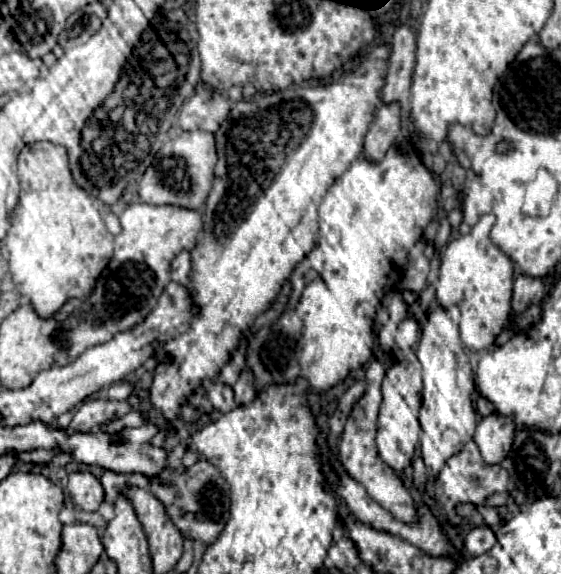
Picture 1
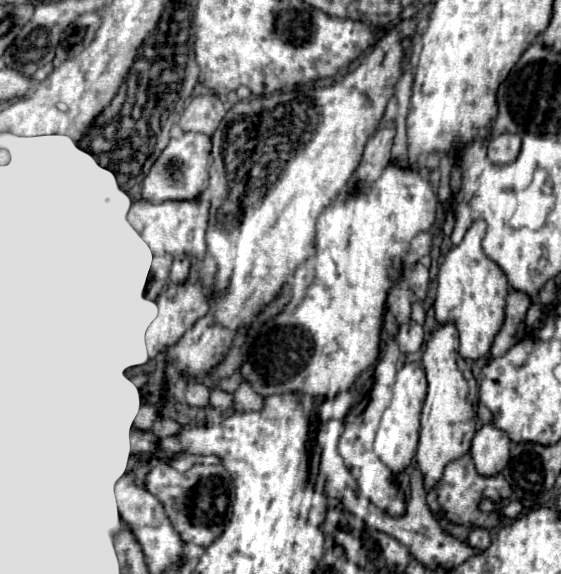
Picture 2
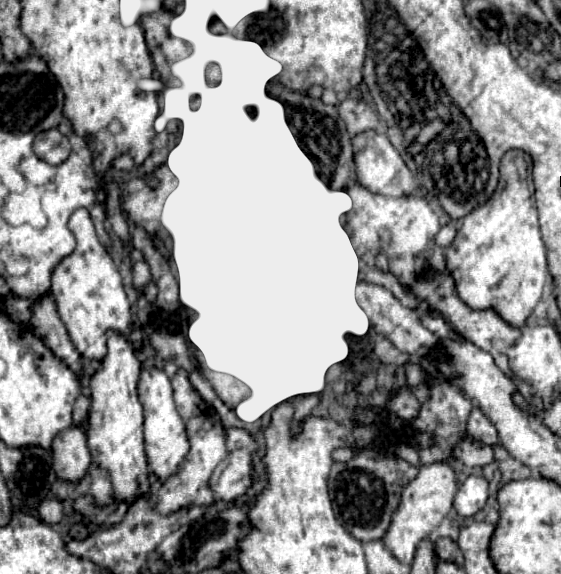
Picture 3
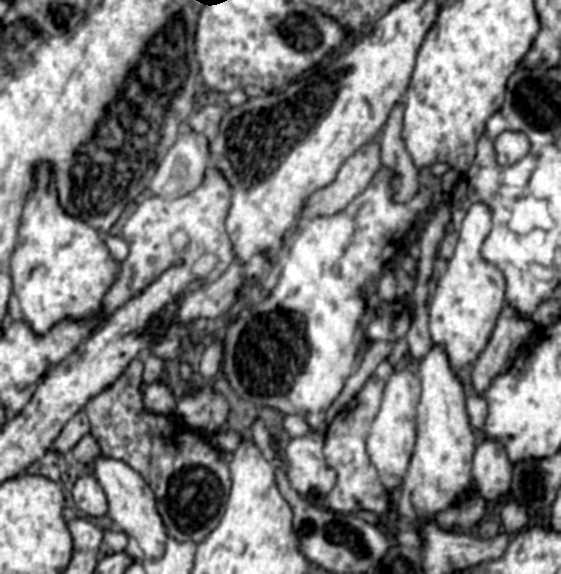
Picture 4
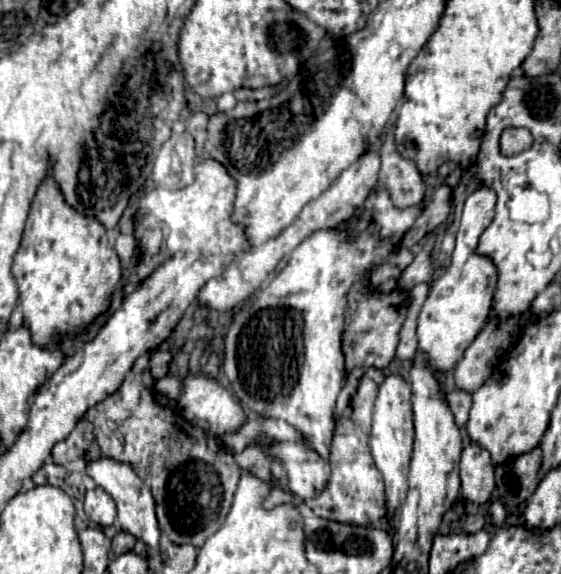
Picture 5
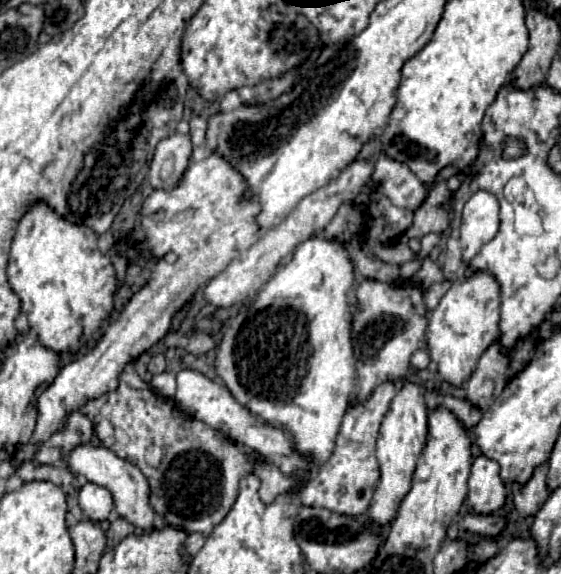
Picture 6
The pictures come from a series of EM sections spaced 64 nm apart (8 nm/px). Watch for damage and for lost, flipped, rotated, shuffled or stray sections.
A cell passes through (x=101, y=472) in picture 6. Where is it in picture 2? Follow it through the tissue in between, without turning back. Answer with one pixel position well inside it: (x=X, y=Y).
(x=161, y=546)

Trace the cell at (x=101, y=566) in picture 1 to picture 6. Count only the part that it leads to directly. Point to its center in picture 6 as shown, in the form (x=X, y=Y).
(x=118, y=530)

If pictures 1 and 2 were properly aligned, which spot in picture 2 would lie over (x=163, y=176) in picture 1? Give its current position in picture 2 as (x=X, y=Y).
(x=162, y=178)

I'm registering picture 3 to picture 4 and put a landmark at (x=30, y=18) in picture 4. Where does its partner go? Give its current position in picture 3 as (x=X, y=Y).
(x=525, y=22)

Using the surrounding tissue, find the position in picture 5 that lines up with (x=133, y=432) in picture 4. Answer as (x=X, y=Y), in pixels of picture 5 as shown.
(x=137, y=436)

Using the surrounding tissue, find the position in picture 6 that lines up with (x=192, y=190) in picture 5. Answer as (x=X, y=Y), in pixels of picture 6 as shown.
(x=189, y=194)

